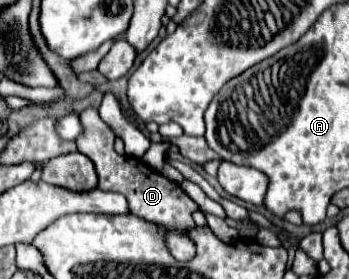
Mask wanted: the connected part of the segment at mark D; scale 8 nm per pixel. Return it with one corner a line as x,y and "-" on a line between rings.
86,108
80,114
80,118
82,118
82,126
86,126
86,134
82,134
82,138
78,138
76,146
78,146
78,152
82,152
84,156
88,156
94,162
96,172
98,172
98,188
124,194
130,202
130,210
134,216
164,224
170,230
168,246
170,246
170,252
174,254
174,258
180,258
182,262
192,260
196,256
196,246
186,236
186,230
194,226
192,212
198,210
198,204
176,182
170,182
168,178
164,178
150,166
146,166
142,160
116,154
114,132
100,118
98,108

